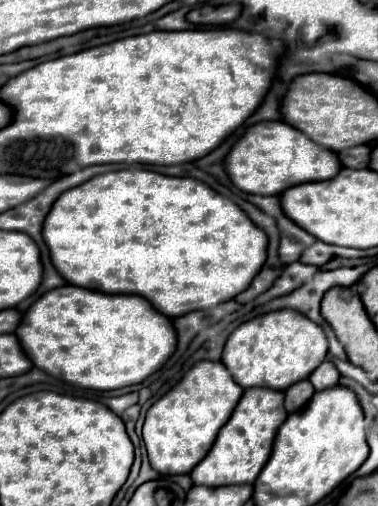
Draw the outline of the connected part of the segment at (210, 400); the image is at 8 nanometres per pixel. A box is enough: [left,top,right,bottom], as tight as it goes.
[142,360,244,474]

